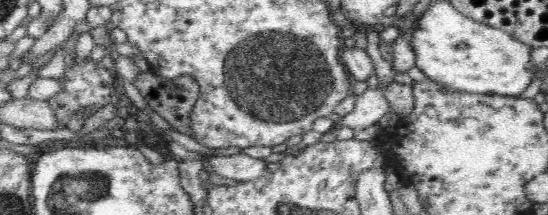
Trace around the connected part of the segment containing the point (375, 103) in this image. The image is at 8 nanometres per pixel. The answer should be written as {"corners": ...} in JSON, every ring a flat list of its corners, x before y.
{"corners":[[372,86,357,97,354,109,348,115,340,117,340,121,334,123,332,127,337,124,350,127,355,131,366,129,366,127,378,123,389,111,391,111,390,102,386,100,383,91]]}

